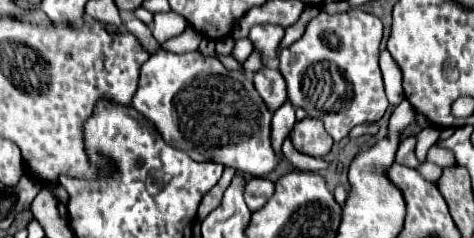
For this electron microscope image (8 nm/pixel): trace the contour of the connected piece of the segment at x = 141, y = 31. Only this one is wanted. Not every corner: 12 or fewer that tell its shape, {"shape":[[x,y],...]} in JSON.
{"shape":[[136,16],[124,22],[130,34],[138,42],[156,54],[160,50],[156,38],[142,20]]}

